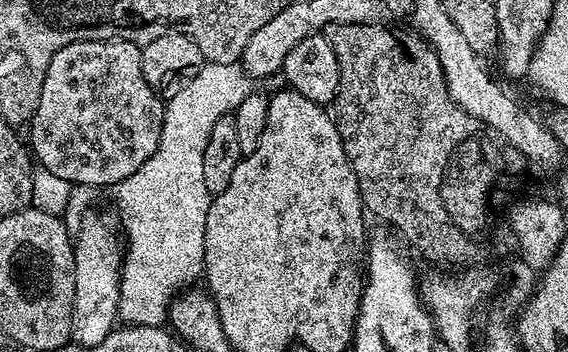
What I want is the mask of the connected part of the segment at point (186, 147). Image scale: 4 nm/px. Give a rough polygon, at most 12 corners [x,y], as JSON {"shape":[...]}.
{"shape":[[207,62],[114,187],[118,321],[163,326],[203,274],[205,144],[253,93]]}

